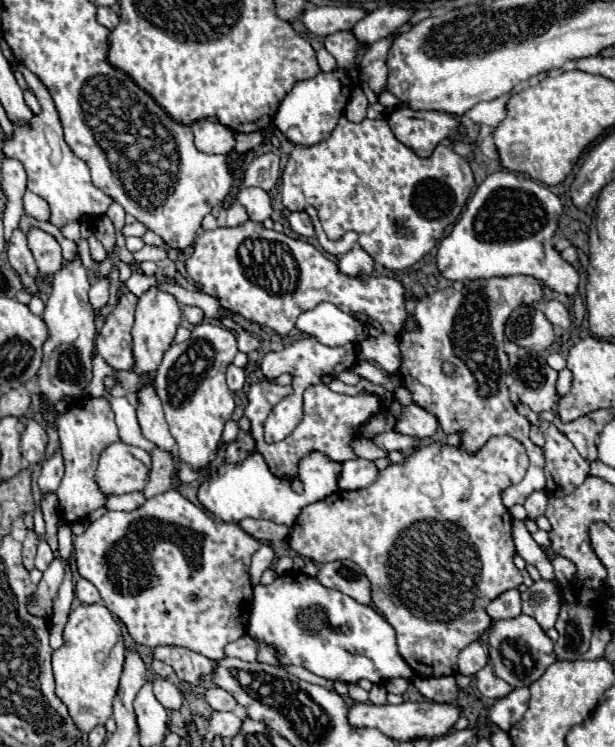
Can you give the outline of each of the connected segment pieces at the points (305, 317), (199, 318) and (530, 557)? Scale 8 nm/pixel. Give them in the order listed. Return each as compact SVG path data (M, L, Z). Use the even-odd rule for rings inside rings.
M320 303L314 309L304 311L298 317L296 327L328 347L338 347L348 341L358 343L368 335L364 323L348 313L342 313L332 303Z
M186 305L186 307L182 307L182 315L184 315L184 319L186 319L190 325L198 325L198 323L204 321L204 313L202 313L202 309L198 309L198 307Z
M514 521L512 523L512 539L516 545L516 553L530 565L534 565L542 579L552 581L554 579L554 569L552 563L546 559L546 555L542 553L542 549L536 545L536 541L532 539L532 535L528 533L528 529L524 527L524 521Z

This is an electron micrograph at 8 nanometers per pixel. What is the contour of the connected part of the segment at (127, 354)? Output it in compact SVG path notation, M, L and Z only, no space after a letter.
M124 293L120 303L112 315L104 321L102 331L96 337L98 355L114 369L114 371L130 371L134 365L132 357L132 323L134 309L138 299L132 293Z

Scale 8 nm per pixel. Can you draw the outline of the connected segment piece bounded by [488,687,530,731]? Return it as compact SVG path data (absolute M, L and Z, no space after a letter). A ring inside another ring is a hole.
M528 687L514 689L510 695L498 699L494 703L494 707L488 713L490 721L494 721L502 731L508 731L514 723L518 723L518 719L522 719L528 699L530 699Z

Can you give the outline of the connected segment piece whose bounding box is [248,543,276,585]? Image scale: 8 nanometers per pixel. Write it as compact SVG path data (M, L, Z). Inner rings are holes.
M266 543L252 555L252 563L250 563L250 571L248 571L252 585L258 585L260 583L262 573L272 567L274 559L276 559L276 555L274 555L274 551Z

